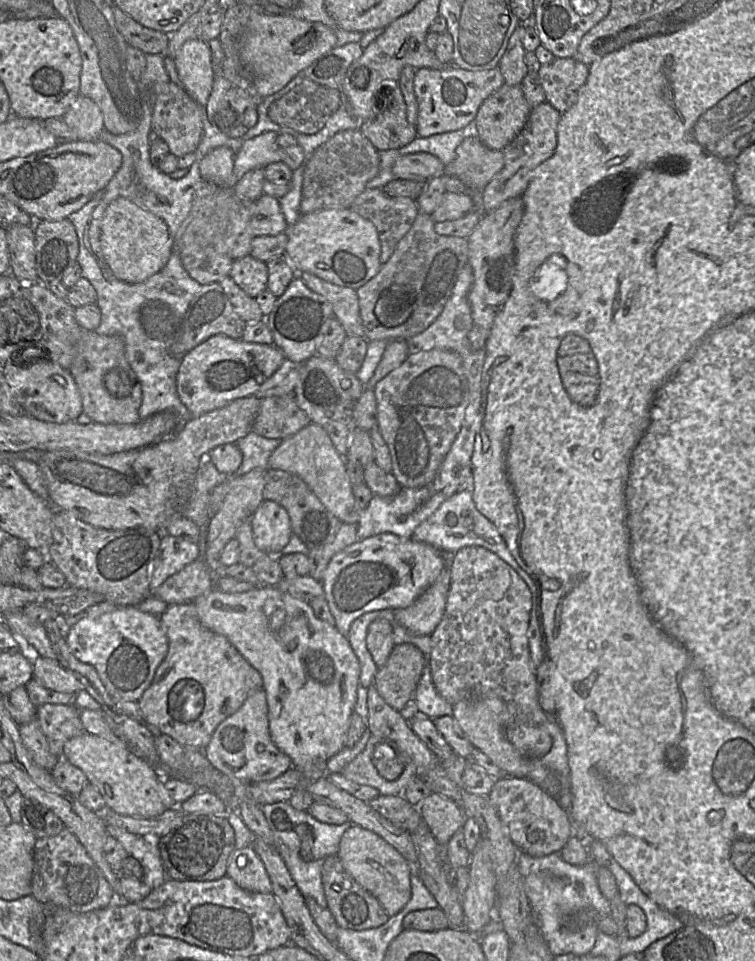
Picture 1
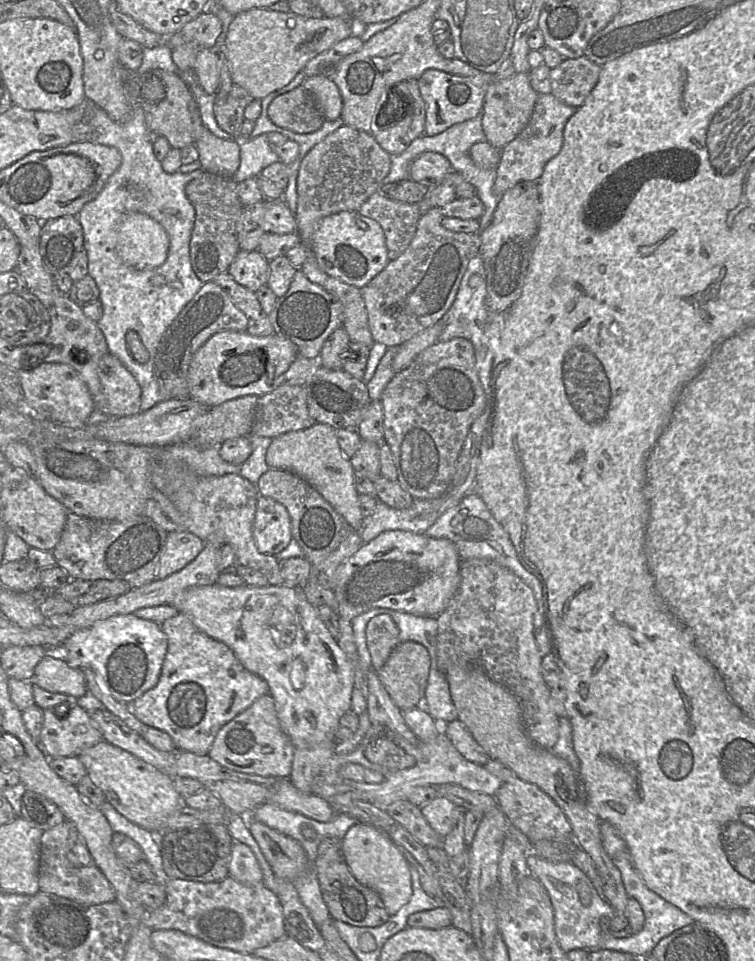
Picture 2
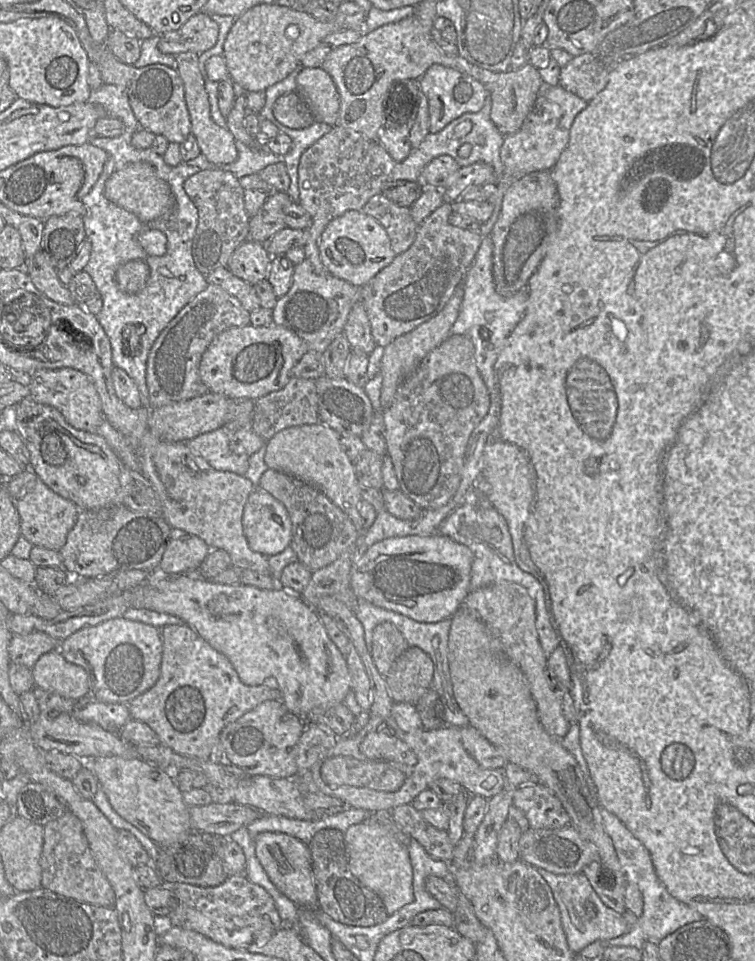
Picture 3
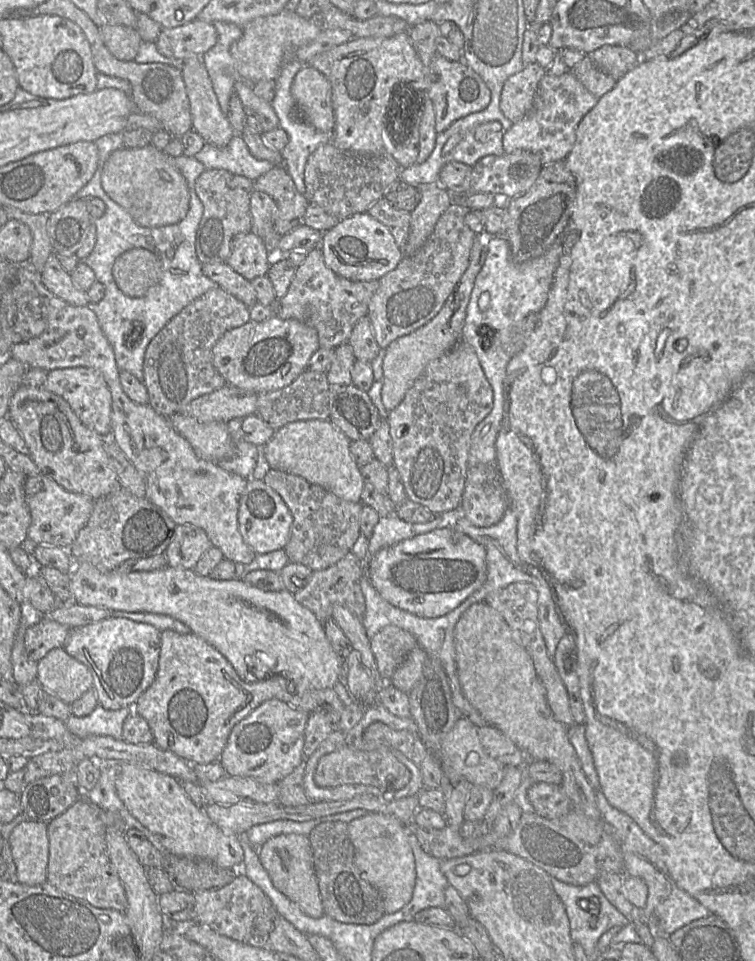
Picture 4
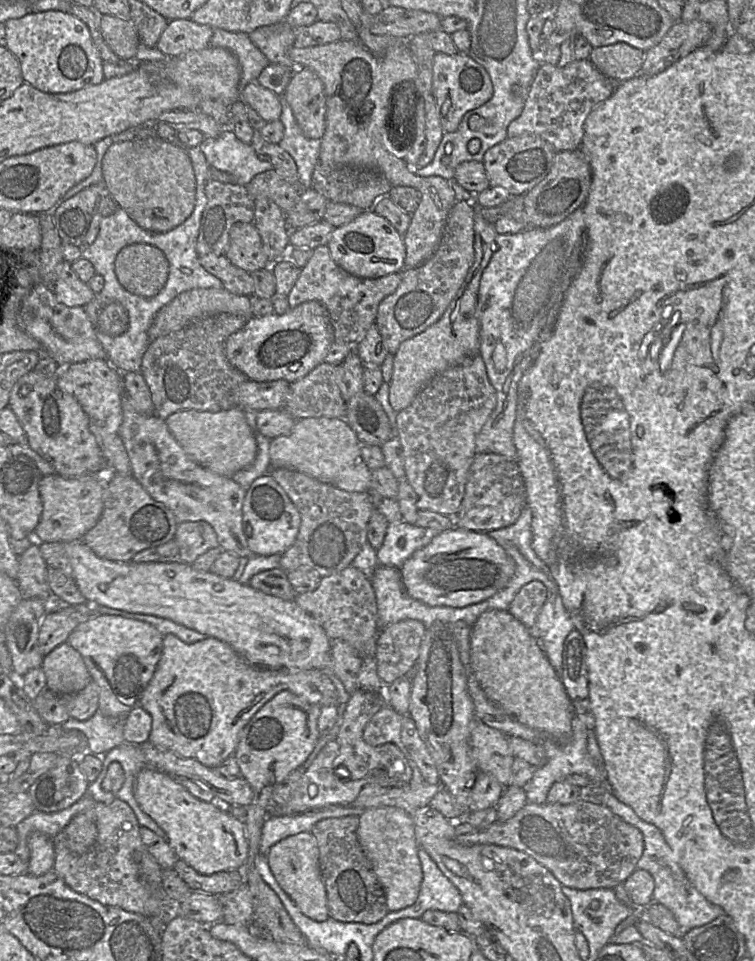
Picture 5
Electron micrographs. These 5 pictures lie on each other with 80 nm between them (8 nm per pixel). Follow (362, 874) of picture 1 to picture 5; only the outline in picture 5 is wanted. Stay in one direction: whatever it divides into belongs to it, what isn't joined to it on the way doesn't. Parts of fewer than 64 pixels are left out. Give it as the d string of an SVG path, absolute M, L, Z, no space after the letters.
M393 806L366 809L360 816L357 835L384 888L388 910L397 911L412 905L418 897L423 879L412 815Z

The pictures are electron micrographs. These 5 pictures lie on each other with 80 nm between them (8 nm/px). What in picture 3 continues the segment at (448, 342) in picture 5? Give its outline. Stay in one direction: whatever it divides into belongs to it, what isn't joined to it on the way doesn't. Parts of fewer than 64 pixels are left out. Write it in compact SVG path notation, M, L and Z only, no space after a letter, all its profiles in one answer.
M459 284L448 303L435 317L419 325L411 332L397 337L385 347L381 360L383 385L380 399L383 409L392 405L397 388L418 367L423 358L451 335L451 328L459 315L463 295L463 285Z

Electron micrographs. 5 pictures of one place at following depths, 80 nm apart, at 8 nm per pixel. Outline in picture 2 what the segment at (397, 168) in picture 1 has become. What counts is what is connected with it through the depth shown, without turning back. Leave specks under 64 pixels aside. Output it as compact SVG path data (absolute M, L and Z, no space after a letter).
M424 152L411 162L409 171L411 180L425 185L430 190L453 170L451 163L444 155Z

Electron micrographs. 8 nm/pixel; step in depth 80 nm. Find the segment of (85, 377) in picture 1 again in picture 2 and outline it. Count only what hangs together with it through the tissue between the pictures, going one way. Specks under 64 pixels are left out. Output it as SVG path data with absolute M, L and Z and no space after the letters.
M110 352L99 361L98 377L102 393L95 410L109 417L132 416L141 411L141 388L137 380Z

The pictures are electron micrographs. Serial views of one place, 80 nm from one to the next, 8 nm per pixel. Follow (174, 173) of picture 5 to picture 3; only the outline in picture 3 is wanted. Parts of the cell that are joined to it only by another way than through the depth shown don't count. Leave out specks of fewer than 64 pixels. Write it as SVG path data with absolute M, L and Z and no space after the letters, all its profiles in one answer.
M146 162L130 163L115 171L105 183L104 194L108 200L131 212L144 224L164 216L175 205L175 197L169 184Z

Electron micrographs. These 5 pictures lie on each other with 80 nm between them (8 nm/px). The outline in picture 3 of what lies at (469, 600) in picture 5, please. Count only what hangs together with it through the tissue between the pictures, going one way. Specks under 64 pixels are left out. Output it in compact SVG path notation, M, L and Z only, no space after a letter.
M437 532L427 536L410 535L403 537L393 537L384 539L360 551L359 555L357 556L352 565L350 584L354 594L358 599L363 599L378 607L400 613L416 621L438 622L445 618L452 617L456 613L457 609L462 605L464 599L466 598L470 589L472 562L473 562L473 553L467 546L460 544L452 540L451 538L439 534Z

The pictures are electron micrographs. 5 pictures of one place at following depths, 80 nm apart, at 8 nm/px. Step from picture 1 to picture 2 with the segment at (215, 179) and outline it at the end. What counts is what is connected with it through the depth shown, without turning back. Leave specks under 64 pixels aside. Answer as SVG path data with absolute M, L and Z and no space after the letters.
M195 101L189 110L194 129L194 143L198 150L201 169L206 172L232 177L240 164L240 147L234 140L221 139L212 134L202 123Z

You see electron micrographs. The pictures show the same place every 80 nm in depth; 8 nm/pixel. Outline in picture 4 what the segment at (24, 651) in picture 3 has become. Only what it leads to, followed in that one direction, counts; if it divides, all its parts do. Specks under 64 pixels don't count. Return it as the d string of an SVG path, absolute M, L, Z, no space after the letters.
M43 616L38 623L26 630L25 651L27 656L39 662L49 651L63 647L70 631L68 626Z

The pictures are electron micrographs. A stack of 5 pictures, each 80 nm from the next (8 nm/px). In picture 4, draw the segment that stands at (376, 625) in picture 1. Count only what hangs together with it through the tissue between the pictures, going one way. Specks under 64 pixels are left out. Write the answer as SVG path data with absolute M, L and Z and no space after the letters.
M394 625L382 628L371 641L371 649L382 678L390 682L395 670L416 647L417 640L411 633Z

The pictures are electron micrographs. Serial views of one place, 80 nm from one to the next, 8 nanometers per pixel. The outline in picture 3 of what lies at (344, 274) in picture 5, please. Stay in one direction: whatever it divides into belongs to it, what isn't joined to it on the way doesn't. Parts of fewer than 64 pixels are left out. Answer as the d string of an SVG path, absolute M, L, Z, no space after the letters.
M304 259L294 266L289 291L277 299L272 309L273 324L297 334L308 345L308 352L323 353L344 326L353 305L361 300L361 287L355 286L331 273L317 274L312 263Z

